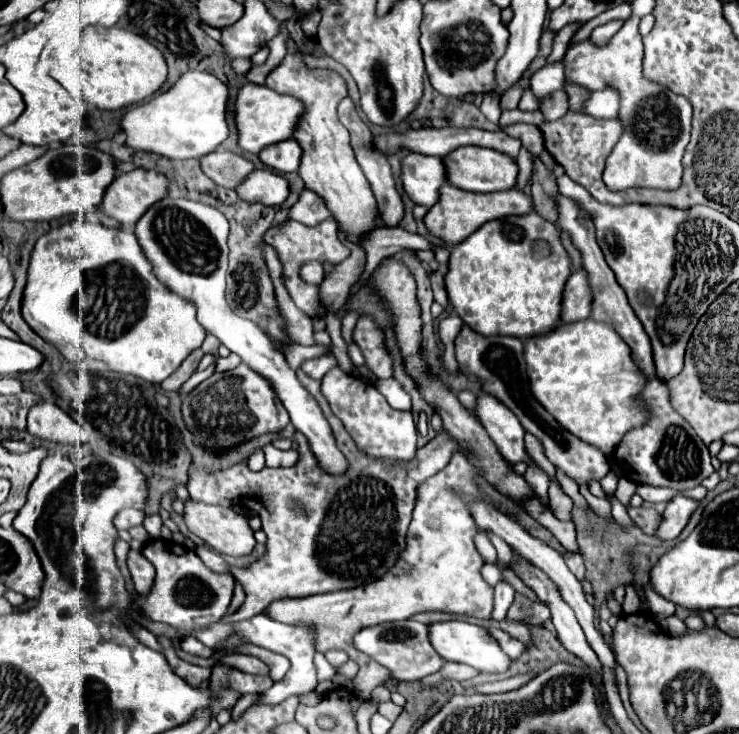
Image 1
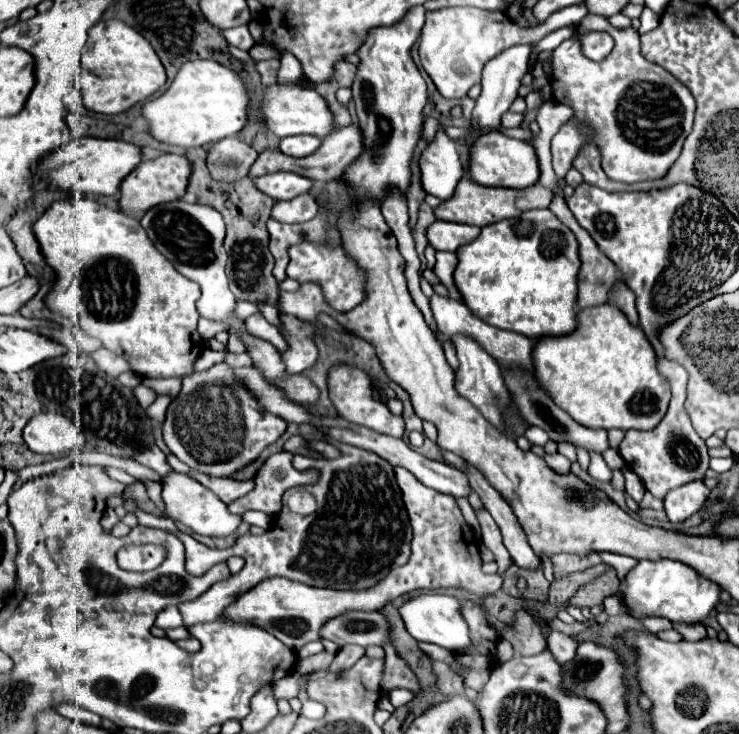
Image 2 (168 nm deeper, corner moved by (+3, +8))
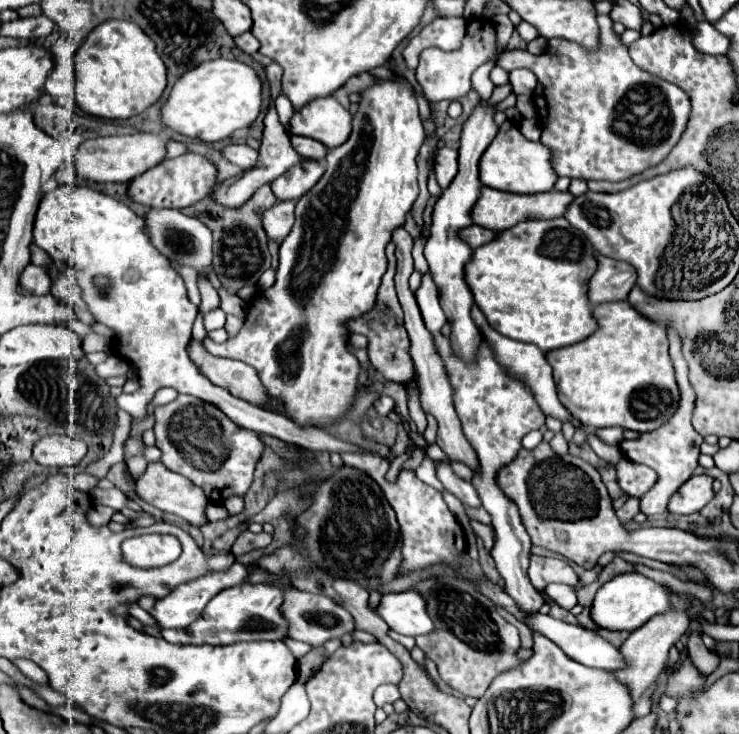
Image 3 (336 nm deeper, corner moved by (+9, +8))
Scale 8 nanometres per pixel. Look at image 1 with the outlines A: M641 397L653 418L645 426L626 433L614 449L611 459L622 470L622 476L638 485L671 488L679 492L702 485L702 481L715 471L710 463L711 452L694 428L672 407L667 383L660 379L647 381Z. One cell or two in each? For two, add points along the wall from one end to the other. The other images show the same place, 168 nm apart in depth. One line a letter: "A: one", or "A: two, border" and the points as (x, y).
A: one

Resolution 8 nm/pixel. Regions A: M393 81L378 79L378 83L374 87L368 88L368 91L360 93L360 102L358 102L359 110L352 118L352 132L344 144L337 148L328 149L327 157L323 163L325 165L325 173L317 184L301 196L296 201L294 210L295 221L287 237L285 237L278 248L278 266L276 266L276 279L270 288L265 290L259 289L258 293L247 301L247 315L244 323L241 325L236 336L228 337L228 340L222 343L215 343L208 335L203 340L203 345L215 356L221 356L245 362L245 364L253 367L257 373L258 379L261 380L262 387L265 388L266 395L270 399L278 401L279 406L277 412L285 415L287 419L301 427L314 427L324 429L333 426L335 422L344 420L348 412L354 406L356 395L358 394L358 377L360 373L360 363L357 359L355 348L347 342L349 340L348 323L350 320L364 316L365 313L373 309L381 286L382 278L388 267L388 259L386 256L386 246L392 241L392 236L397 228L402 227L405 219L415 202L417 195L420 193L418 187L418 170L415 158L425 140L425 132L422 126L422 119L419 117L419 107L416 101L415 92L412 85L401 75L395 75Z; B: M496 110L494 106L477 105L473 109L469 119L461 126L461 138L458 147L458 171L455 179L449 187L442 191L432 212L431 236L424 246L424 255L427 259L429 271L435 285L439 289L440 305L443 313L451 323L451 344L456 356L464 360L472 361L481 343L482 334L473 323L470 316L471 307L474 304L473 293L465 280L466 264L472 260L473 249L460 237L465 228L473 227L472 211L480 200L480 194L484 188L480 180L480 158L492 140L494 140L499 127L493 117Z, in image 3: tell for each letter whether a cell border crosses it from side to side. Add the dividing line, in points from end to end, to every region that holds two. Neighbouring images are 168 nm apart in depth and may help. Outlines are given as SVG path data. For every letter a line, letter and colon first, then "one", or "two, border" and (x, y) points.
A: one
B: one

